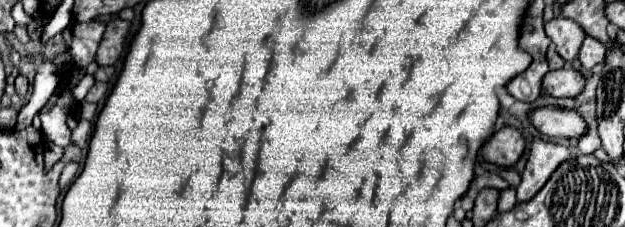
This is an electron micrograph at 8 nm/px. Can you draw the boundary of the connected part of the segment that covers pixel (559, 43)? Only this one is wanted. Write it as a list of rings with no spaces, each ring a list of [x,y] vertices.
[[[554,18],[552,22],[548,22],[546,34],[554,42],[558,54],[568,62],[576,60],[578,50],[586,38],[586,32],[580,28],[580,24],[568,18]]]

